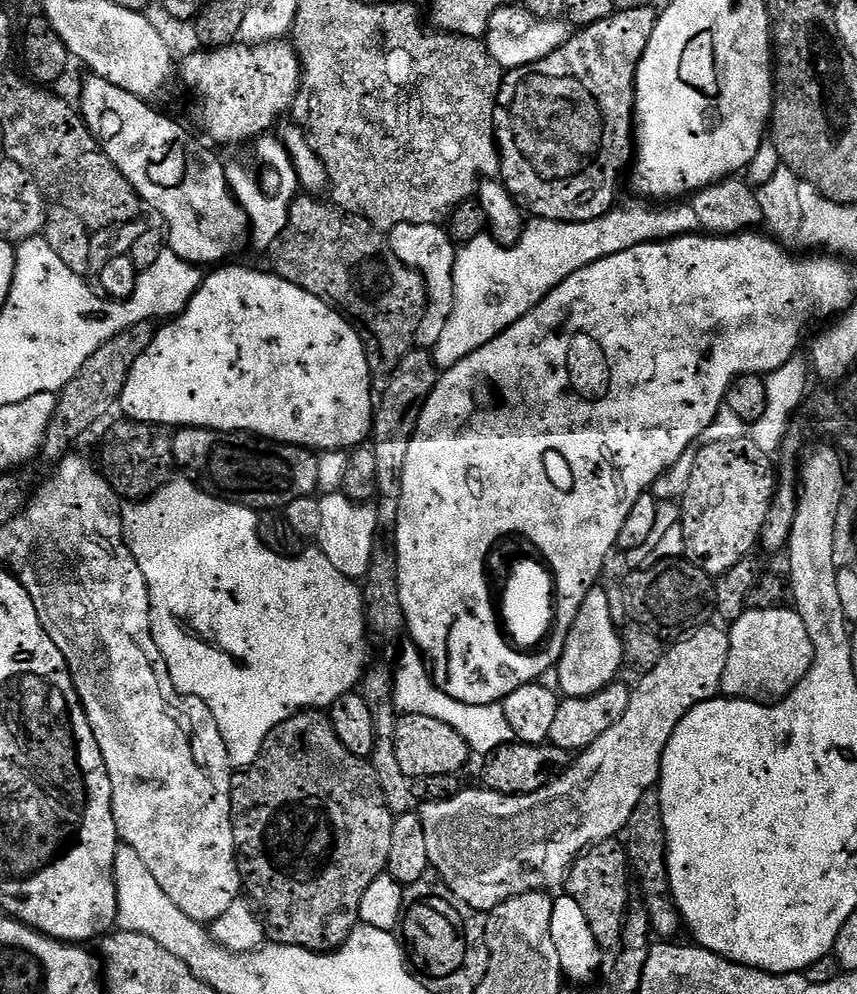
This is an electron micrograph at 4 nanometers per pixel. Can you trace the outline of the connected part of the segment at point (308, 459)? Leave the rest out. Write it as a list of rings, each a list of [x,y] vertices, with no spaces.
[[[182,428],[172,436],[172,449],[179,475],[201,488],[204,492],[211,492],[213,496],[240,504],[243,508],[253,510],[284,510],[290,502],[298,498],[312,496],[318,489],[318,456],[313,449],[300,448],[296,444],[278,444],[275,440],[265,440],[259,436],[245,434],[243,432],[215,432],[209,428]]]

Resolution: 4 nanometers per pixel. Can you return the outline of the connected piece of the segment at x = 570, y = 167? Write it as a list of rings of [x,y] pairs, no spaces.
[[[651,6],[643,8],[622,8],[612,15],[602,18],[602,22],[594,22],[588,28],[579,29],[554,54],[546,54],[538,62],[530,66],[522,66],[505,71],[504,85],[500,88],[498,102],[494,110],[494,130],[496,131],[496,147],[500,149],[500,176],[517,204],[525,213],[542,220],[554,222],[590,222],[594,218],[602,218],[607,212],[617,207],[616,191],[620,188],[620,175],[625,175],[634,156],[634,113],[636,111],[636,72],[640,60],[646,54],[646,46],[650,42],[650,34],[654,34],[654,26],[658,19],[657,9]]]

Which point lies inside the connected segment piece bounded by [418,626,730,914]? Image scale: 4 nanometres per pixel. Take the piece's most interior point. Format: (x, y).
(488, 847)

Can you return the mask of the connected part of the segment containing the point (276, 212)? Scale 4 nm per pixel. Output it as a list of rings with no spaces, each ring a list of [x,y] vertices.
[[[265,134],[255,141],[254,147],[260,156],[264,156],[264,164],[272,171],[272,176],[276,179],[276,189],[272,193],[268,193],[266,189],[260,185],[260,180],[248,168],[231,169],[230,183],[232,186],[232,194],[237,202],[242,206],[242,210],[248,216],[248,226],[250,229],[250,240],[256,243],[256,248],[260,252],[267,253],[274,246],[274,242],[278,238],[278,234],[282,234],[282,230],[286,230],[286,222],[290,214],[290,206],[292,201],[298,195],[300,183],[296,177],[296,171],[292,165],[292,159],[288,157],[288,151],[284,148],[283,139],[277,138],[275,135]]]

